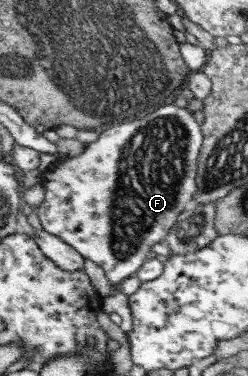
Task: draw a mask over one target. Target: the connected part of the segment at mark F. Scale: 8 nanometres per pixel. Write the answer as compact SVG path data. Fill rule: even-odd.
M170 103L141 118L118 126L102 128L95 142L78 156L69 157L42 174L44 198L36 213L44 230L59 236L80 254L105 271L112 293L117 292L126 278L136 277L140 268L153 256L152 246L163 243L179 222L180 213L194 204L199 192L196 186L198 156L202 152L202 129L187 107Z

